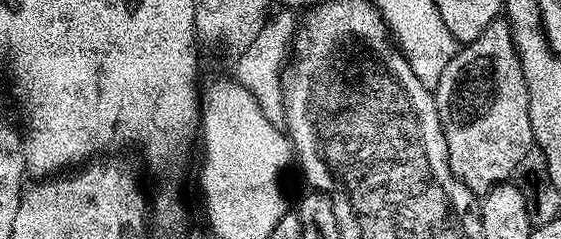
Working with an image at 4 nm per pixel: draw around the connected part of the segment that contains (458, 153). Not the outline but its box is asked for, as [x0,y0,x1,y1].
[433,18,535,194]

